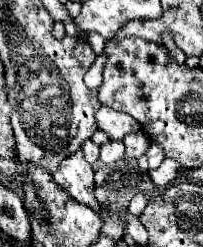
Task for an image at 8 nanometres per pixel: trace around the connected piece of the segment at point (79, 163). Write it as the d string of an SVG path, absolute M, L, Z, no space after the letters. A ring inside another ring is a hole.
M81 150L67 156L67 160L63 160L63 164L59 164L59 168L51 176L71 194L73 200L99 212L97 200L93 196L93 168L87 164Z

